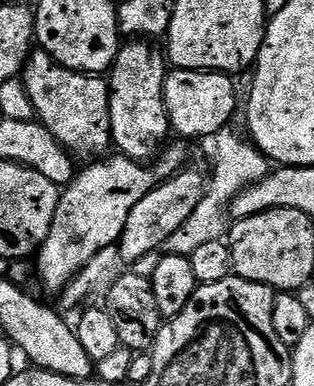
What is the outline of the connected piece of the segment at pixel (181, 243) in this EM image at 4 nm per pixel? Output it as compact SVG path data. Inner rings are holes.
M226 128L207 136L203 140L205 152L213 161L213 178L208 179L203 200L199 200L199 208L191 212L190 218L183 223L183 228L167 240L163 250L165 254L183 254L191 255L195 248L200 248L203 244L222 241L226 237L227 227L230 225L229 205L239 192L259 180L268 176L271 169L271 163L248 137L239 135L233 131L233 128Z

